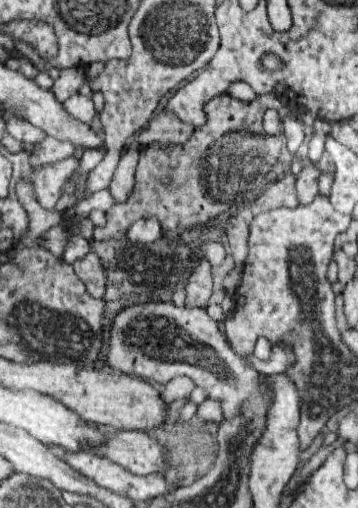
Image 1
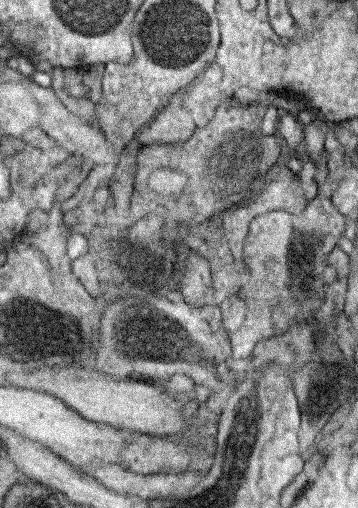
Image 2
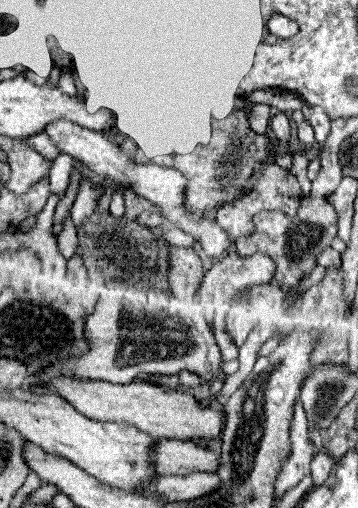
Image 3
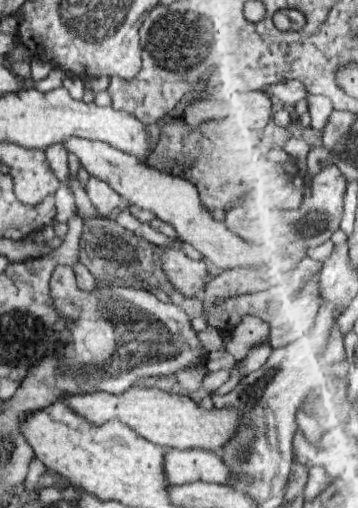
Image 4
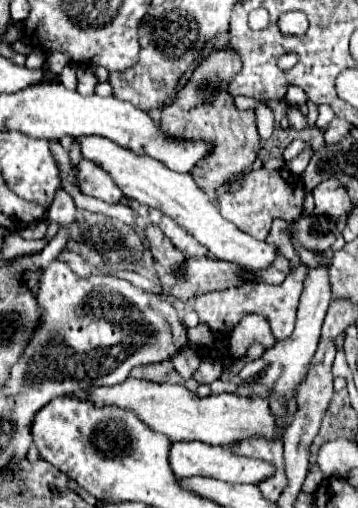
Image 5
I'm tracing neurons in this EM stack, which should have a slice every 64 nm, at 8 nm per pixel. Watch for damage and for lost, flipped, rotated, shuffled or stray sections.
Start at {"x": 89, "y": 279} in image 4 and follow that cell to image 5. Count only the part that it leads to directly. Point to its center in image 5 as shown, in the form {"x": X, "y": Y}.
{"x": 80, "y": 267}

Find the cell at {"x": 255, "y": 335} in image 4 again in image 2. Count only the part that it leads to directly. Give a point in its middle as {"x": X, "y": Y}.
{"x": 234, "y": 313}

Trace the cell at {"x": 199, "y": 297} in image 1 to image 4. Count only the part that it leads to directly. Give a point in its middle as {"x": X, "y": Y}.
{"x": 190, "y": 278}

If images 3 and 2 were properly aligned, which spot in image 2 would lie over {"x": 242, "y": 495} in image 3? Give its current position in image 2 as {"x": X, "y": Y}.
{"x": 236, "y": 494}

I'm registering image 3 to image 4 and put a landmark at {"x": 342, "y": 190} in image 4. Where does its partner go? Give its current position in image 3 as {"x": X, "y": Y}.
{"x": 339, "y": 197}

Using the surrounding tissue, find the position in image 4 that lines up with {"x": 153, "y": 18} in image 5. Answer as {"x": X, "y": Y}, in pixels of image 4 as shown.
{"x": 156, "y": 26}

